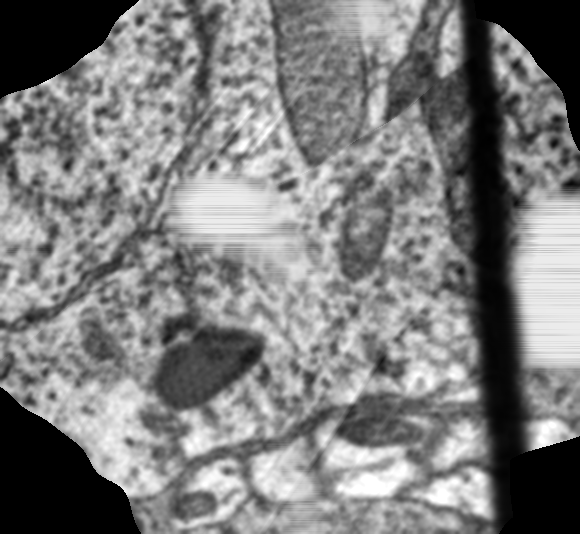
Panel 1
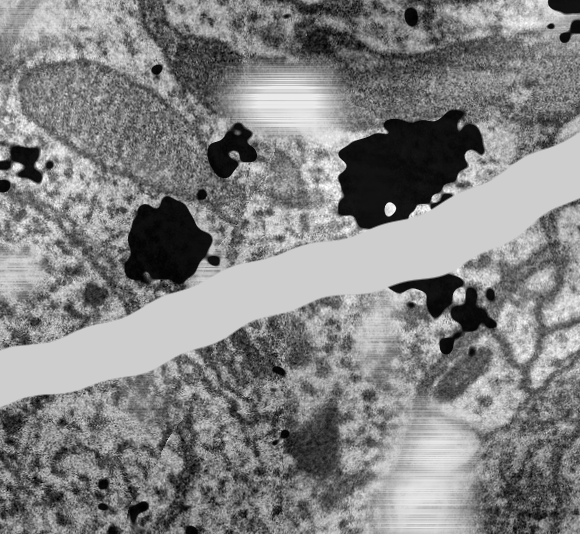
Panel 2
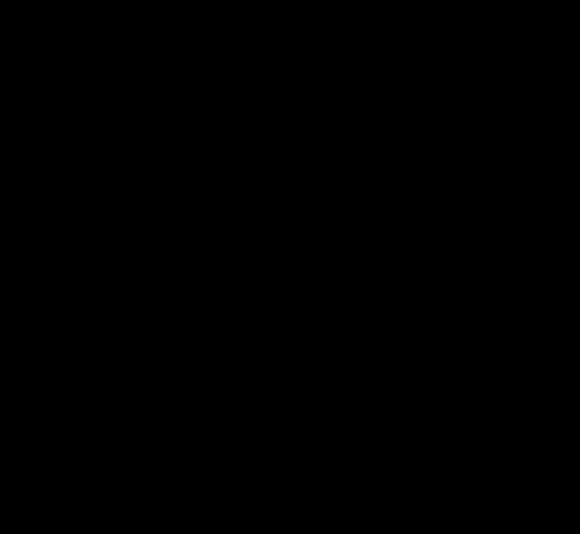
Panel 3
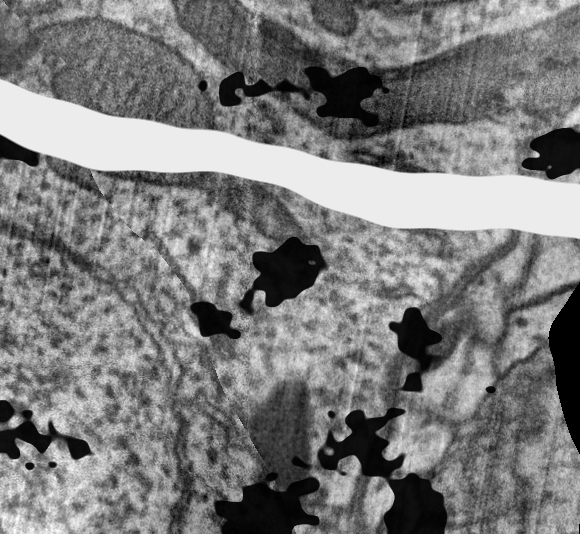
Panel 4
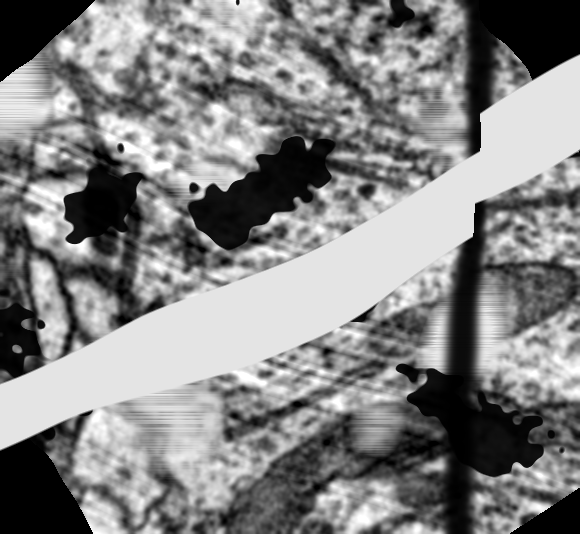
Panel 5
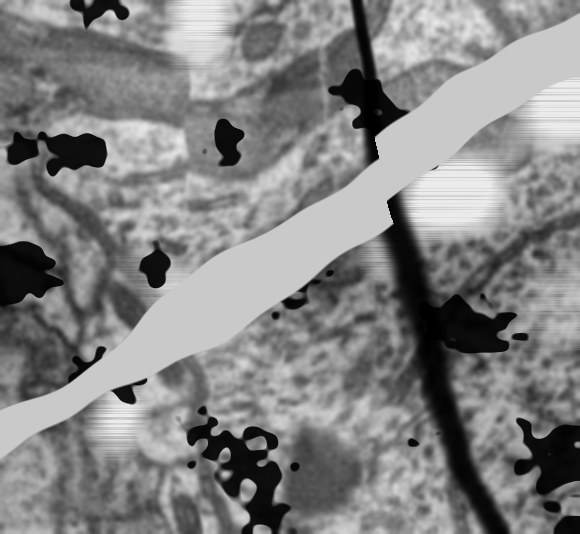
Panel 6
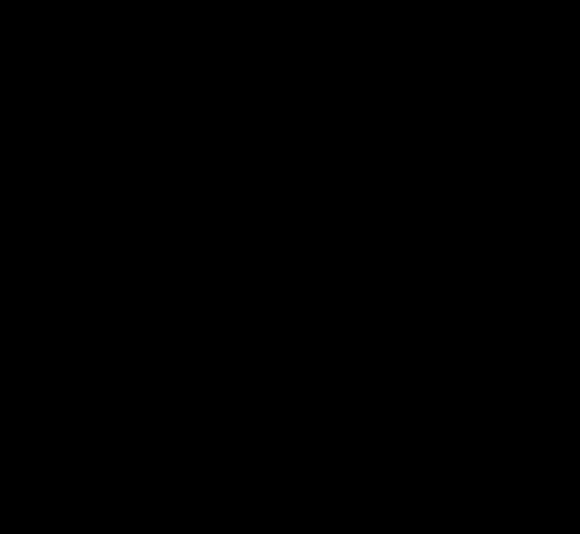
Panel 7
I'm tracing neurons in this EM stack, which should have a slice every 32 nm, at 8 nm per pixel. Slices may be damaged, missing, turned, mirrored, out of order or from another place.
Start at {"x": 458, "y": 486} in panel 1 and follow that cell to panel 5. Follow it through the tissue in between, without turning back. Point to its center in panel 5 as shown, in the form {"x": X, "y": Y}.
{"x": 53, "y": 322}

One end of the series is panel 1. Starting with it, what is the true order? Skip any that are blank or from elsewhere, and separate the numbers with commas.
1, 4, 6, 2, 5

